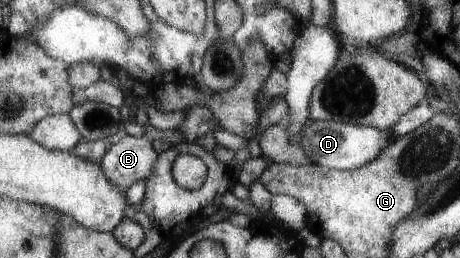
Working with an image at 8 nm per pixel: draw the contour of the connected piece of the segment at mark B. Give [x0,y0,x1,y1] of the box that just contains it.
[99,134,158,193]

